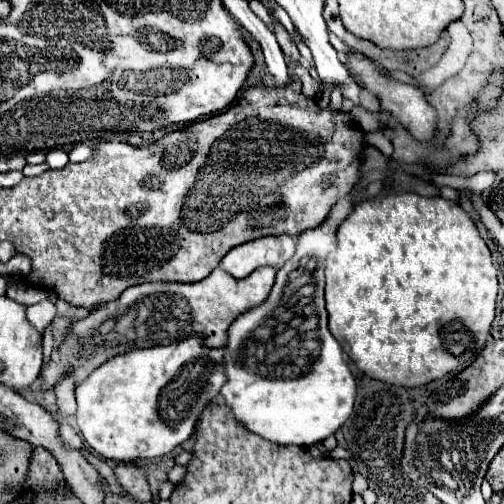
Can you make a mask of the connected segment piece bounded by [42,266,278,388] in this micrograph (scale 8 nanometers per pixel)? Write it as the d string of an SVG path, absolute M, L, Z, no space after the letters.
M262 266L254 270L248 278L236 280L224 270L216 268L200 282L192 284L140 284L130 286L124 294L106 306L90 312L88 318L74 322L68 338L62 348L58 348L62 360L52 360L42 368L44 384L42 388L54 386L64 370L72 370L76 374L76 384L80 384L94 368L98 368L108 358L126 352L128 348L136 348L136 344L170 344L180 340L180 336L200 334L206 346L220 348L228 344L228 328L236 316L256 308L268 298L272 284L276 282L276 268Z

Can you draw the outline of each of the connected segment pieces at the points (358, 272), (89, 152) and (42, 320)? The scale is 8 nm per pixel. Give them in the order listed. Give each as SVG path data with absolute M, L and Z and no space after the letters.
M390 192L386 196L370 198L354 206L350 216L338 226L336 232L336 250L326 256L326 310L330 314L330 332L340 342L342 350L350 356L350 360L370 378L394 384L394 386L422 386L432 380L438 380L452 372L454 368L464 368L476 360L480 350L486 346L486 338L490 334L490 324L494 320L494 304L498 294L496 268L492 264L490 250L482 240L476 224L462 210L458 202L446 200L442 196L420 196L416 192Z
M76 144L70 152L70 162L84 162L88 158L94 156L94 148L86 146L86 144Z
M52 294L50 300L44 300L44 302L34 304L34 306L26 306L26 320L36 328L36 332L42 332L42 336L46 332L46 326L52 322L52 318L56 314L56 310L54 310L56 298L58 296Z

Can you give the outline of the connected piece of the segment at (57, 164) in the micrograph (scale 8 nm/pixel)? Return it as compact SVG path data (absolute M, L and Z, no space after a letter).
M52 150L46 154L46 164L52 170L60 170L68 164L68 154L64 150Z

